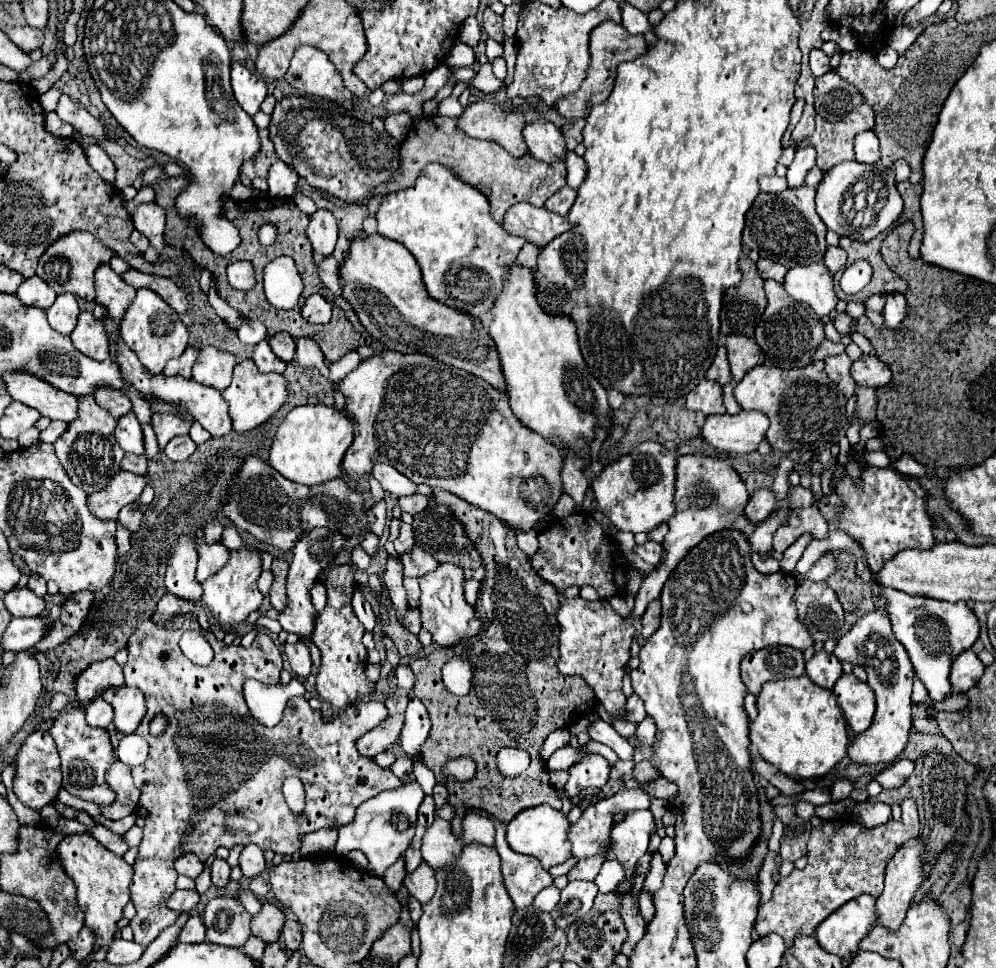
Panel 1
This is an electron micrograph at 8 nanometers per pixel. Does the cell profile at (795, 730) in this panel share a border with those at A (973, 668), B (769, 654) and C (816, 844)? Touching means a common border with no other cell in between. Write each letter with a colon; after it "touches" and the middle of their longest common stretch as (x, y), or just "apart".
A: apart
B: touches (779, 679)
C: apart

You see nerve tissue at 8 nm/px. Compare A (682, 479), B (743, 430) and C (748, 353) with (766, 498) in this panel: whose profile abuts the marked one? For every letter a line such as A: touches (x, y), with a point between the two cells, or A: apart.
A: touches (746, 514)
B: apart
C: apart

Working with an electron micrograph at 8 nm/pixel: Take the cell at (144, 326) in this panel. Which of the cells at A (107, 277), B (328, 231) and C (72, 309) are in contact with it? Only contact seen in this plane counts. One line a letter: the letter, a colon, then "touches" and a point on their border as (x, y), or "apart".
A: touches (125, 313)
B: apart
C: apart

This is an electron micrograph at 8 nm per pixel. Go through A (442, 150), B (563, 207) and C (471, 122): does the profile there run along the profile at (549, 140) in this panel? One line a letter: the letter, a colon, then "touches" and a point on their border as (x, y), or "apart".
A: touches (544, 162)
B: apart
C: touches (523, 139)

